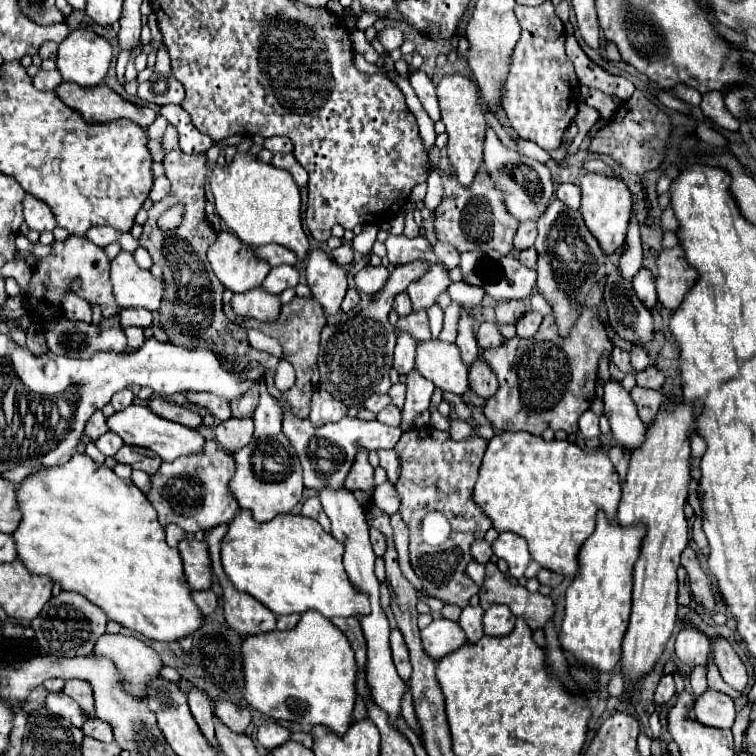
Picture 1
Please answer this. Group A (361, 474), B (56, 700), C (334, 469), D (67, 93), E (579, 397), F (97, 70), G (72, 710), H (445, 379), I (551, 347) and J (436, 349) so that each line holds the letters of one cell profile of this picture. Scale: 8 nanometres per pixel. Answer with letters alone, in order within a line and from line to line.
A
B G
C
D
E I
F
H J

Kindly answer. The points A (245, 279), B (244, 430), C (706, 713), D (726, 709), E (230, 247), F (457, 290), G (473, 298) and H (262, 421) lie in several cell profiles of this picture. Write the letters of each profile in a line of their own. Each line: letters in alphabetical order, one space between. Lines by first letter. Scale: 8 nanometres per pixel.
A E
B
C D
F G
H

